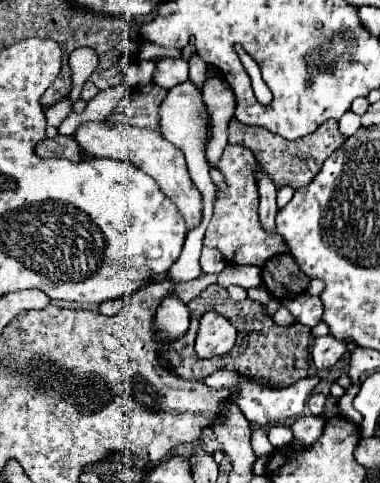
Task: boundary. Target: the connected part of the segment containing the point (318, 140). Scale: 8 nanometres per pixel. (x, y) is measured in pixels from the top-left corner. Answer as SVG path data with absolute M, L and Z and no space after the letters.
M234 117L228 123L228 143L238 143L238 145L248 147L254 153L256 161L266 171L266 175L272 179L276 189L282 189L282 187L300 189L300 187L308 185L316 177L316 173L322 169L322 163L330 157L330 153L340 149L344 145L344 141L346 141L346 137L340 133L338 121L332 121L332 119L324 121L324 125L320 125L312 135L304 135L296 141L282 139L262 127L248 127L240 121L236 121Z

